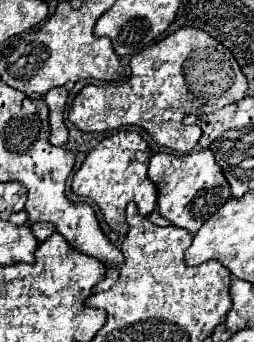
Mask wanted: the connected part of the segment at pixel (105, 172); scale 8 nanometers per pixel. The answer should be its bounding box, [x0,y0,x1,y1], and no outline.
[72,130,158,234]

